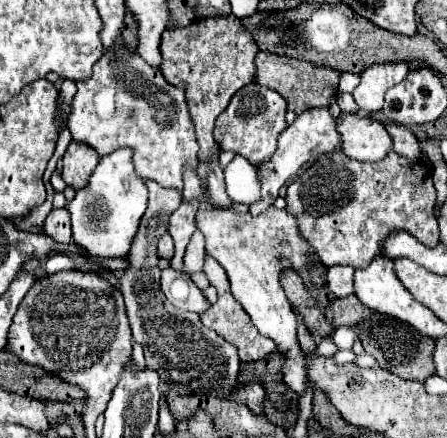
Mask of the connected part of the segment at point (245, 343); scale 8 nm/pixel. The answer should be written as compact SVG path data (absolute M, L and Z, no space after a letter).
M207 255L207 257L205 257L203 273L207 275L209 283L219 291L219 299L217 299L215 305L211 305L205 313L199 315L201 323L203 323L205 327L213 329L217 335L221 335L225 341L233 343L233 345L237 347L237 351L239 351L241 361L247 361L247 363L249 363L249 361L259 361L259 359L267 357L269 353L273 353L273 351L275 351L275 343L273 343L271 339L263 337L263 335L255 329L255 325L251 323L251 319L249 319L249 315L245 313L245 309L241 307L241 303L237 303L237 301L233 299L233 295L231 295L231 291L229 291L229 279L227 279L227 275L225 275L225 269L223 269L215 259L211 259L211 257Z

